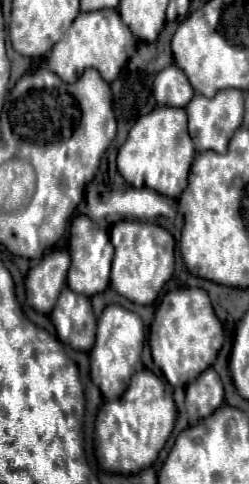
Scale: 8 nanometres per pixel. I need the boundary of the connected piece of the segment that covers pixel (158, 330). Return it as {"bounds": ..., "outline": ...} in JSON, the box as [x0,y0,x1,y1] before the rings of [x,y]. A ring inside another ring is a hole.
{"bounds":[149,288,223,386],"outline":[[[201,288],[167,292],[155,312],[149,346],[155,364],[161,368],[167,382],[173,386],[185,384],[187,380],[199,376],[203,370],[213,366],[217,352],[223,346],[223,326],[213,312],[207,292]],[[157,314],[159,314],[159,324],[157,324]]]}

